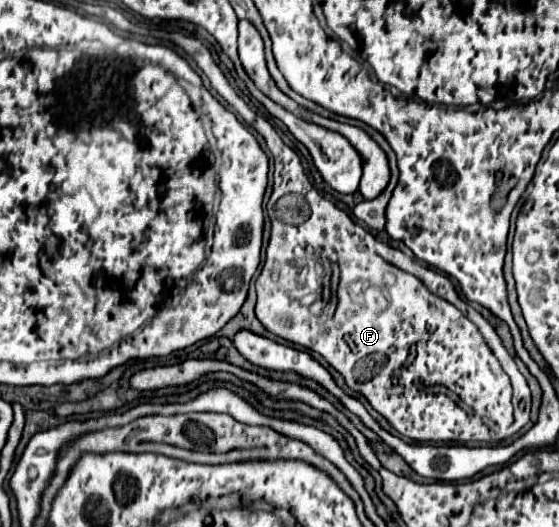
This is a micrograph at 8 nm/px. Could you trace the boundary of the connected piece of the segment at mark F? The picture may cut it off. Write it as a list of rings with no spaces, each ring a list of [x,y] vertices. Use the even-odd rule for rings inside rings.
[[[188,39],[184,51],[196,61],[202,73],[210,79],[212,89],[228,101],[234,113],[264,137],[268,151],[274,155],[274,189],[266,205],[272,229],[270,229],[270,241],[266,247],[264,271],[260,271],[258,281],[256,281],[256,295],[258,295],[256,317],[260,319],[260,323],[274,335],[320,353],[334,369],[338,369],[344,375],[352,391],[362,393],[372,403],[372,407],[392,423],[392,427],[396,427],[402,435],[414,441],[492,443],[492,441],[502,441],[519,432],[530,421],[530,389],[528,389],[524,375],[518,371],[514,359],[504,349],[494,327],[474,307],[470,307],[466,301],[460,299],[452,281],[446,275],[434,269],[428,269],[420,261],[410,259],[402,251],[386,247],[386,245],[380,245],[380,255],[386,261],[374,251],[365,249],[365,238],[376,238],[375,235],[360,225],[356,225],[344,211],[340,211],[336,205],[320,197],[320,193],[306,179],[298,155],[282,143],[282,139],[276,135],[274,127],[265,116],[248,107],[236,95],[236,91],[228,85],[224,73],[214,63],[210,51],[202,43],[198,43],[198,39]],[[314,247],[334,249],[336,253],[336,263],[340,267],[340,285],[338,285],[338,309],[334,311],[334,315],[338,315],[338,319],[322,321],[320,315],[310,313],[310,309],[300,303],[305,274],[295,267],[294,248],[314,249]],[[432,385],[446,387],[456,399],[446,393],[434,393]]]

